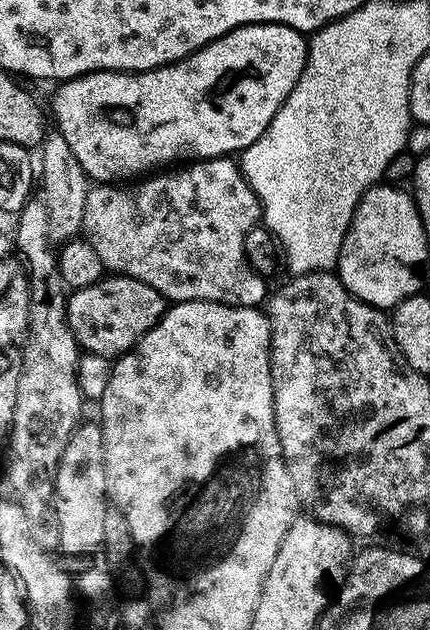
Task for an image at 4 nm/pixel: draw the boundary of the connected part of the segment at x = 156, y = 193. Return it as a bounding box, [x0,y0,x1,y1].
[96,156,268,307]

